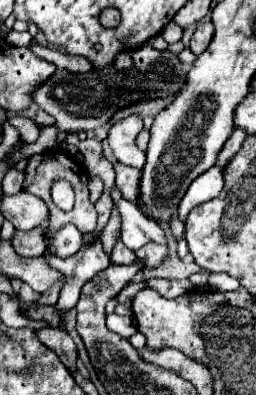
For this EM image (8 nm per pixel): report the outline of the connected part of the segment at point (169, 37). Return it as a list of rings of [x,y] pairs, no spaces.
[[[170,21],[170,23],[164,27],[162,37],[164,37],[164,41],[166,41],[166,43],[178,43],[178,41],[182,39],[182,29],[180,29],[180,27],[176,27],[176,23],[174,23],[174,21]]]

